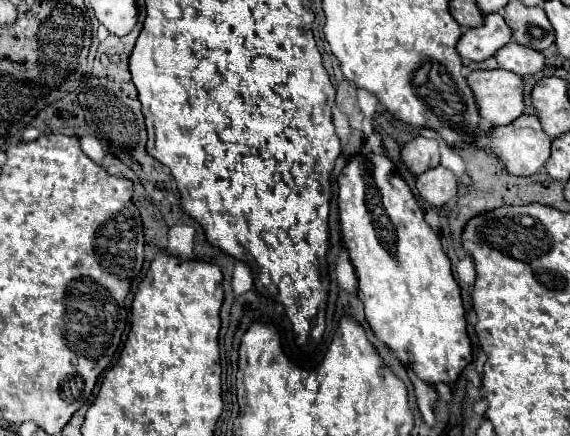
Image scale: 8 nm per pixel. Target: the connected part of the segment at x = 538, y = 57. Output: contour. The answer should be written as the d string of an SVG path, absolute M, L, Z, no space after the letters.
M510 41L504 45L496 55L496 61L502 69L508 69L518 75L534 75L544 69L544 55L540 51L534 51L530 47L522 47L516 41Z

